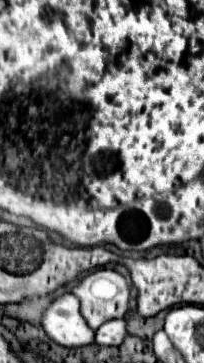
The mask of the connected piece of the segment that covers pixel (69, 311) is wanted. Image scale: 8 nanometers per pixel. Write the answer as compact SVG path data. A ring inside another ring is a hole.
M73 293L57 297L43 313L41 327L45 333L63 347L83 347L93 343L93 329L79 311L79 301Z

